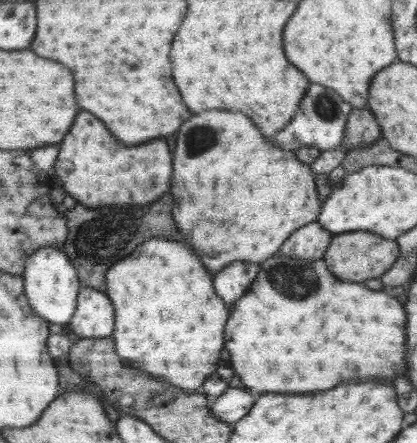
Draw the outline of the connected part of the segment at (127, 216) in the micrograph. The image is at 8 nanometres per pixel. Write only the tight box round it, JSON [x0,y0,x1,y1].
[64,191,184,292]

